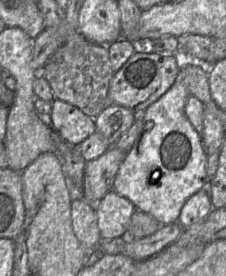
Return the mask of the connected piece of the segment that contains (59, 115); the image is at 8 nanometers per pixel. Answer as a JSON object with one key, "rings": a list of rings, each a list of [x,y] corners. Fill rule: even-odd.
{"rings":[[[60,99],[52,101],[50,119],[52,129],[70,145],[79,145],[96,132],[94,118]]]}

